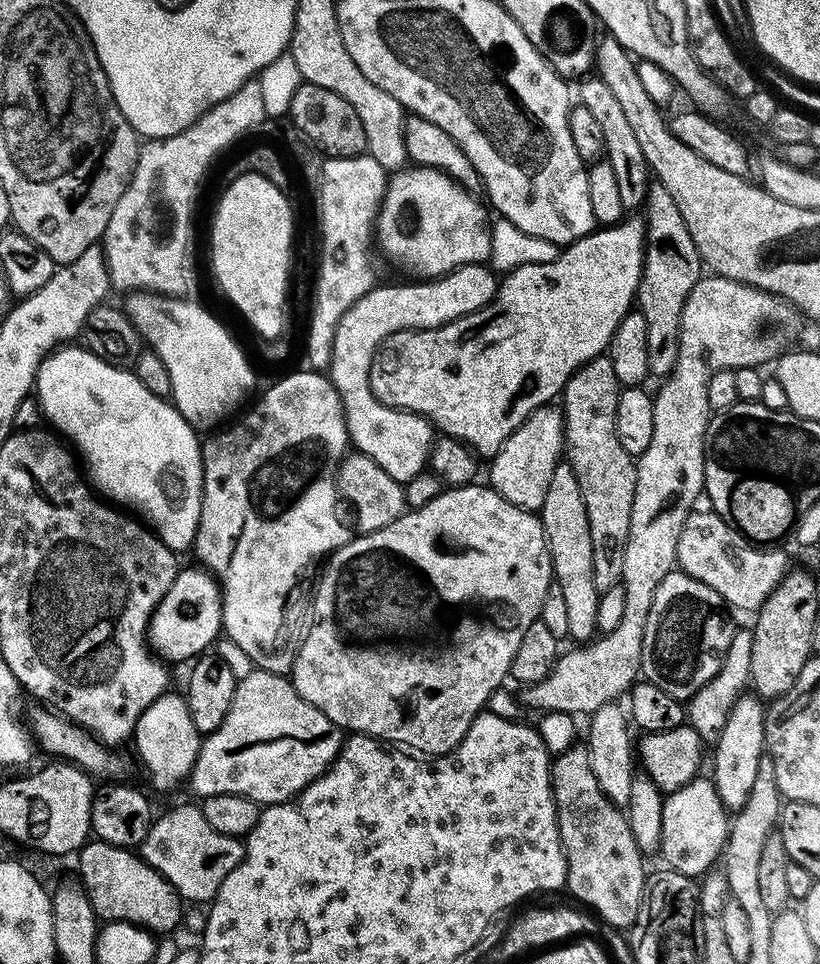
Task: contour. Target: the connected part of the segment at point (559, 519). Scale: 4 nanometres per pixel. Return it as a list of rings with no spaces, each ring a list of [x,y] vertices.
[[[561,462],[550,477],[550,487],[546,490],[546,502],[538,510],[538,515],[552,559],[554,583],[562,590],[566,601],[566,626],[568,636],[576,642],[588,642],[597,635],[598,598],[601,592],[594,586],[594,542],[590,539],[590,517],[586,514],[586,502],[578,487],[574,470]]]

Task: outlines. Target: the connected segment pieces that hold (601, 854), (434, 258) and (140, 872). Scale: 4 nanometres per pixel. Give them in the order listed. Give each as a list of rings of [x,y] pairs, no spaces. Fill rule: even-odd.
[[[573,746],[553,759],[552,793],[556,803],[558,830],[568,863],[567,891],[572,891],[582,903],[589,904],[593,908],[591,911],[597,917],[600,915],[610,927],[631,929],[638,918],[640,903],[644,901],[646,856],[640,851],[638,842],[634,842],[634,834],[630,834],[630,822],[625,811],[614,802],[610,802],[610,798],[606,798],[606,794],[602,792],[602,786],[598,786],[598,778],[594,778],[594,770],[590,766],[587,747]]]
[[[405,166],[399,172],[388,177],[388,188],[384,192],[384,201],[376,216],[375,243],[397,264],[408,272],[417,272],[420,278],[435,278],[453,272],[464,264],[483,264],[492,254],[492,224],[488,220],[489,209],[476,201],[477,197],[462,187],[447,172],[419,166]],[[408,208],[416,221],[412,228],[404,221]]]
[[[89,839],[78,852],[79,883],[83,884],[101,921],[126,922],[153,934],[172,934],[180,924],[180,895],[158,870],[154,870],[133,849],[119,848],[104,840]]]

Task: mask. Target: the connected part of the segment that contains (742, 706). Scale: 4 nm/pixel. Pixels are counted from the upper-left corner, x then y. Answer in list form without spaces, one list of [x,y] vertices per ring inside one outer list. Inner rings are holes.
[[[745,694],[734,702],[730,714],[726,718],[726,726],[722,726],[722,734],[714,742],[716,757],[712,760],[712,772],[710,779],[716,785],[717,796],[724,803],[728,810],[737,810],[746,806],[746,798],[750,798],[750,789],[754,786],[754,777],[758,775],[760,759],[766,755],[764,747],[764,714],[766,704],[760,696],[756,694]]]

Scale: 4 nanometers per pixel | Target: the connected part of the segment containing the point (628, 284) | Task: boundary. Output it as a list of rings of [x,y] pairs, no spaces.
[[[632,214],[626,222],[611,226],[597,227],[589,236],[575,240],[567,245],[553,260],[545,264],[523,264],[510,272],[503,273],[502,279],[496,285],[494,298],[486,306],[476,312],[466,314],[454,322],[444,324],[440,328],[415,328],[402,330],[386,337],[380,343],[374,358],[370,362],[370,390],[386,406],[398,408],[401,412],[413,412],[425,416],[437,433],[458,438],[463,444],[468,444],[481,458],[491,458],[502,450],[506,438],[526,422],[526,418],[535,408],[553,403],[563,393],[566,382],[586,362],[596,356],[603,356],[608,351],[608,343],[614,338],[614,330],[618,330],[618,322],[626,313],[633,311],[634,301],[640,290],[640,280],[644,276],[644,246],[646,243],[646,221],[643,215]]]

